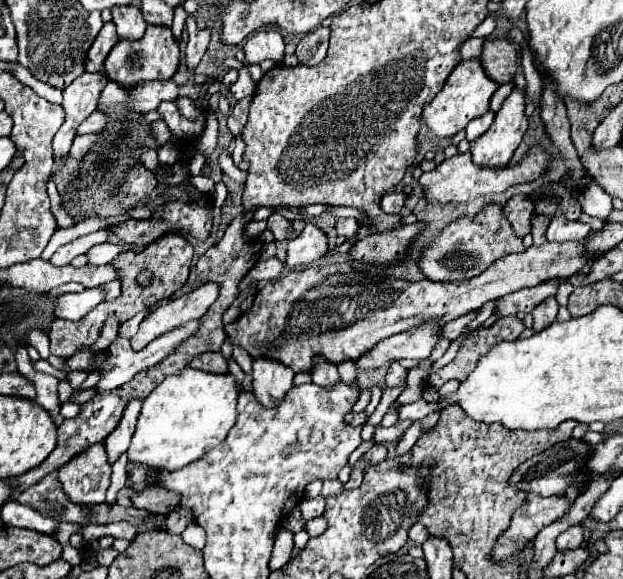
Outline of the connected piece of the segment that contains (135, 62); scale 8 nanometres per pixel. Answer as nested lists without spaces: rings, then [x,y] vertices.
[[[147,26],[147,34],[139,40],[121,40],[105,60],[107,78],[123,86],[133,86],[143,80],[169,80],[179,64],[179,42],[167,26]]]

